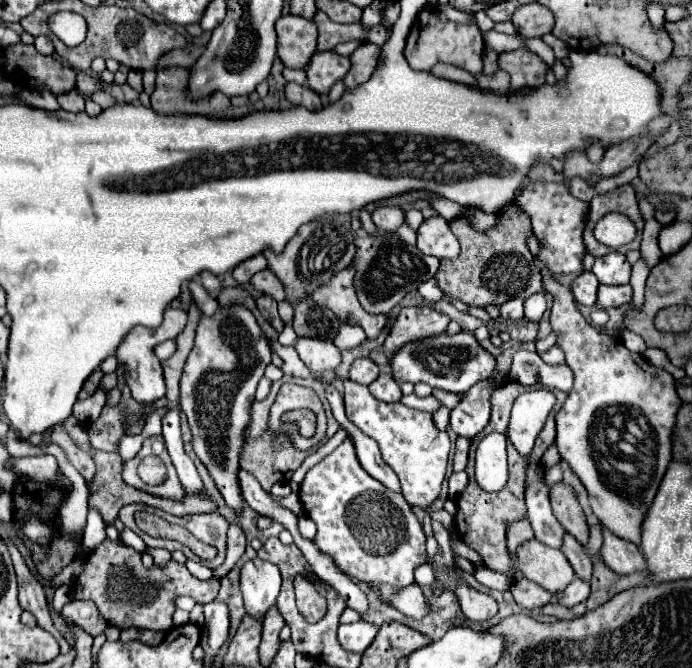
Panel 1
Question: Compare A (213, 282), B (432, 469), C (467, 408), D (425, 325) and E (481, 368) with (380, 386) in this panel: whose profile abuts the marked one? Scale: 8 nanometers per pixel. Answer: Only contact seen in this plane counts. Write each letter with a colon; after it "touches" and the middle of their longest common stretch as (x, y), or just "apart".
A: apart
B: touches (378, 399)
C: apart
D: apart
E: touches (393, 376)

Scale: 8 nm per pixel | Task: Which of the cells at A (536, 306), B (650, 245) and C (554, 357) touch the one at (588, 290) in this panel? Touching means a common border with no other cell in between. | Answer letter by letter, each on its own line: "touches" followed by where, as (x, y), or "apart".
A: apart
B: apart
C: apart

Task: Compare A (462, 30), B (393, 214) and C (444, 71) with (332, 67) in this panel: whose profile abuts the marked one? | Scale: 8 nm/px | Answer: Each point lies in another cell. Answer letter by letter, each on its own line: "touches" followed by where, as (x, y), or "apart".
A: apart
B: apart
C: apart

